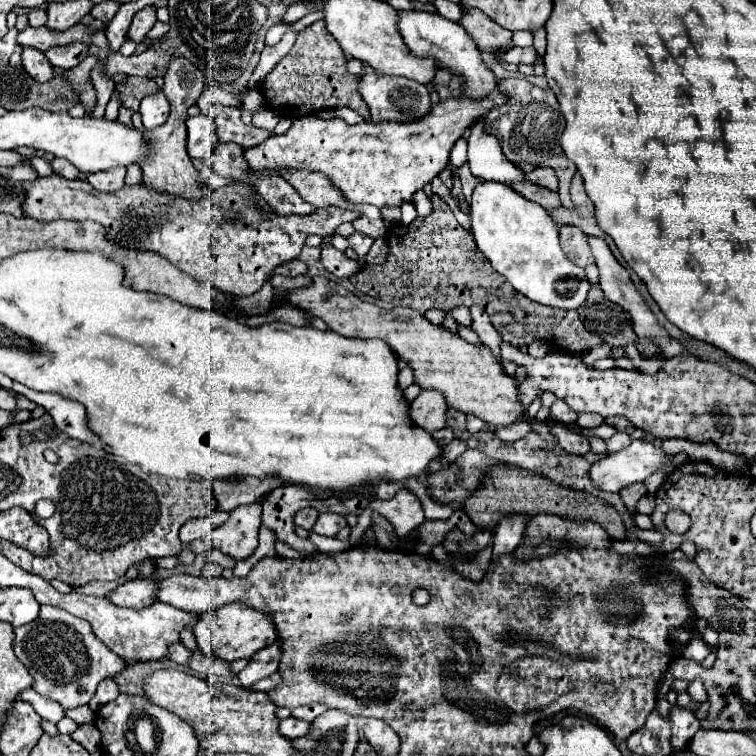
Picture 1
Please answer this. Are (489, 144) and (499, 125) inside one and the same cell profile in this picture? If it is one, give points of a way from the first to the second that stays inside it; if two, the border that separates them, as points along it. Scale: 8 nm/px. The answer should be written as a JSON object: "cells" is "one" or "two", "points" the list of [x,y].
{"cells":"two","points":[[484,118],[486,130],[499,139],[500,146],[503,148],[503,153],[507,156],[507,159],[514,163],[514,166],[522,168],[526,174]]}

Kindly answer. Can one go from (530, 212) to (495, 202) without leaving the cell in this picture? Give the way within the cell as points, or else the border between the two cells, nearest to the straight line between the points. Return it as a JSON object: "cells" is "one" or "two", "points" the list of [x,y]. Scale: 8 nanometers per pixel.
{"cells":"one","points":[[512,204]]}

